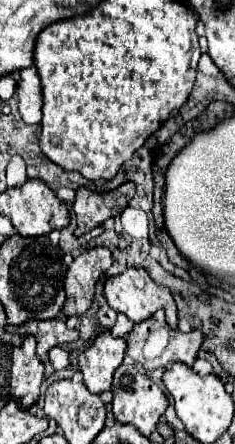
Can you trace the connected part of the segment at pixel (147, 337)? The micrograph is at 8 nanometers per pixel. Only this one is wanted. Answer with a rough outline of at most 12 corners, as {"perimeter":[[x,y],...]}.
{"perimeter":[[165,312],[135,324],[127,356],[145,370],[193,366],[201,330],[171,330]]}

